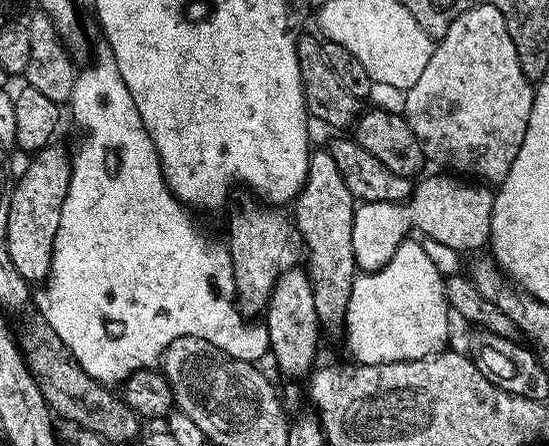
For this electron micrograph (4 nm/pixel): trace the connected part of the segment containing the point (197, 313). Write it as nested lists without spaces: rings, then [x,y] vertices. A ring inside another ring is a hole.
[[[99,41],[99,46],[95,48],[94,63],[87,70],[79,69],[77,71],[68,109],[74,113],[79,128],[86,135],[83,136],[78,151],[73,151],[72,154],[70,183],[60,212],[60,228],[56,232],[56,240],[54,241],[50,275],[46,277],[45,283],[41,287],[41,290],[43,289],[42,295],[39,298],[37,295],[36,298],[36,304],[38,300],[38,306],[42,309],[39,310],[41,317],[45,318],[48,324],[54,326],[56,336],[60,336],[60,340],[64,340],[64,344],[70,349],[72,356],[77,359],[80,368],[84,368],[84,372],[88,372],[88,376],[92,376],[97,382],[103,384],[114,384],[110,382],[122,384],[125,383],[126,377],[133,374],[135,370],[157,367],[160,362],[160,352],[167,350],[172,344],[172,340],[184,336],[196,336],[208,340],[212,344],[216,344],[216,348],[228,352],[228,356],[232,356],[236,360],[261,363],[261,358],[267,357],[270,337],[265,325],[242,326],[243,315],[236,309],[234,269],[232,268],[230,251],[223,243],[222,246],[218,242],[206,243],[205,236],[198,231],[198,226],[194,223],[193,216],[195,217],[195,215],[183,206],[178,201],[178,197],[166,187],[160,156],[156,152],[156,144],[152,144],[152,136],[148,136],[148,128],[144,128],[144,120],[140,120],[140,112],[128,92],[128,84],[124,84],[124,76],[120,76],[120,68],[116,68],[112,48],[106,41]]]

